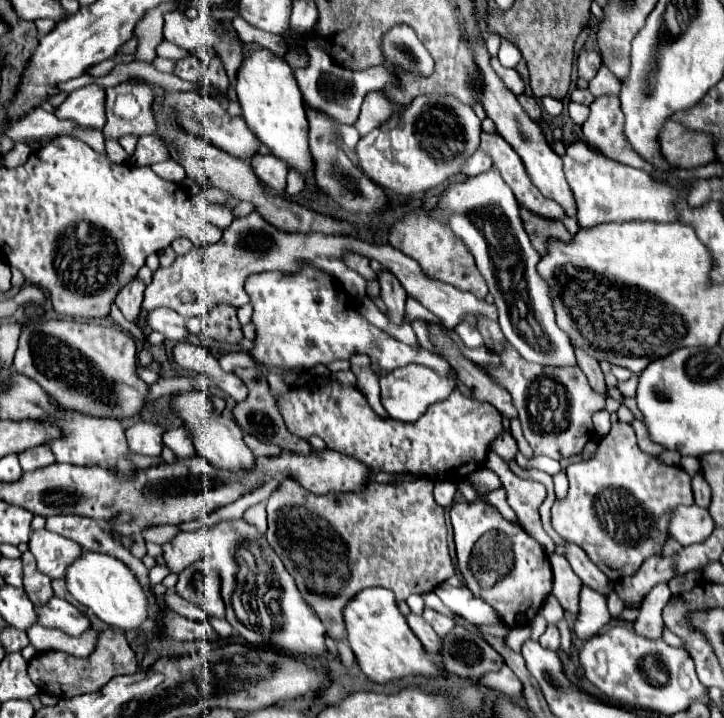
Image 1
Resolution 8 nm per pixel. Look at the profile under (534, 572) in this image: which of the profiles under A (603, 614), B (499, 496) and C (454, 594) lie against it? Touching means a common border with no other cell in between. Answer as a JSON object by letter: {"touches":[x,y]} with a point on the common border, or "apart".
{"A":"apart","B":{"touches":[498,511]},"C":{"touches":[482,600]}}

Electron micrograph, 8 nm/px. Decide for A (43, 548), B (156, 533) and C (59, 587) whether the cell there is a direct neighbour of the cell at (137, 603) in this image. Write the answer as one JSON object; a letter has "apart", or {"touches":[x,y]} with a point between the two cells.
{"A":{"touches":[71,564]},"B":"apart","C":{"touches":[71,593]}}

